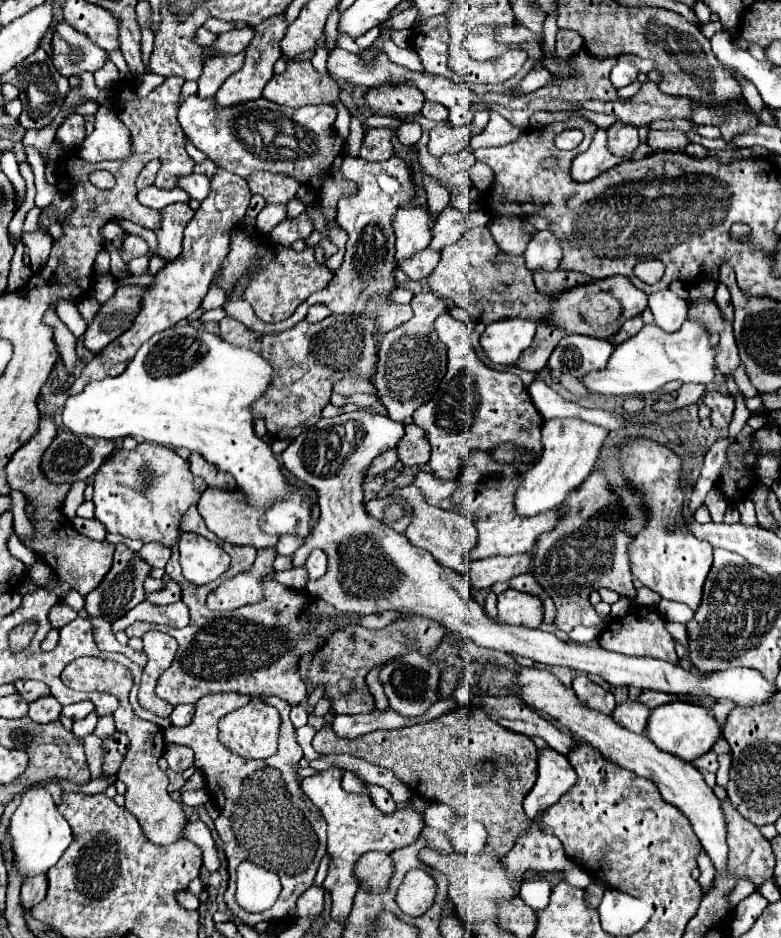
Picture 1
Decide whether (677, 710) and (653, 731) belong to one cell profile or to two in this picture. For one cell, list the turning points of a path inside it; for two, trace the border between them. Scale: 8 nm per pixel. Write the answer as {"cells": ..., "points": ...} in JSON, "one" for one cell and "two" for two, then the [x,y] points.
{"cells":"one","points":[[666,722]]}

